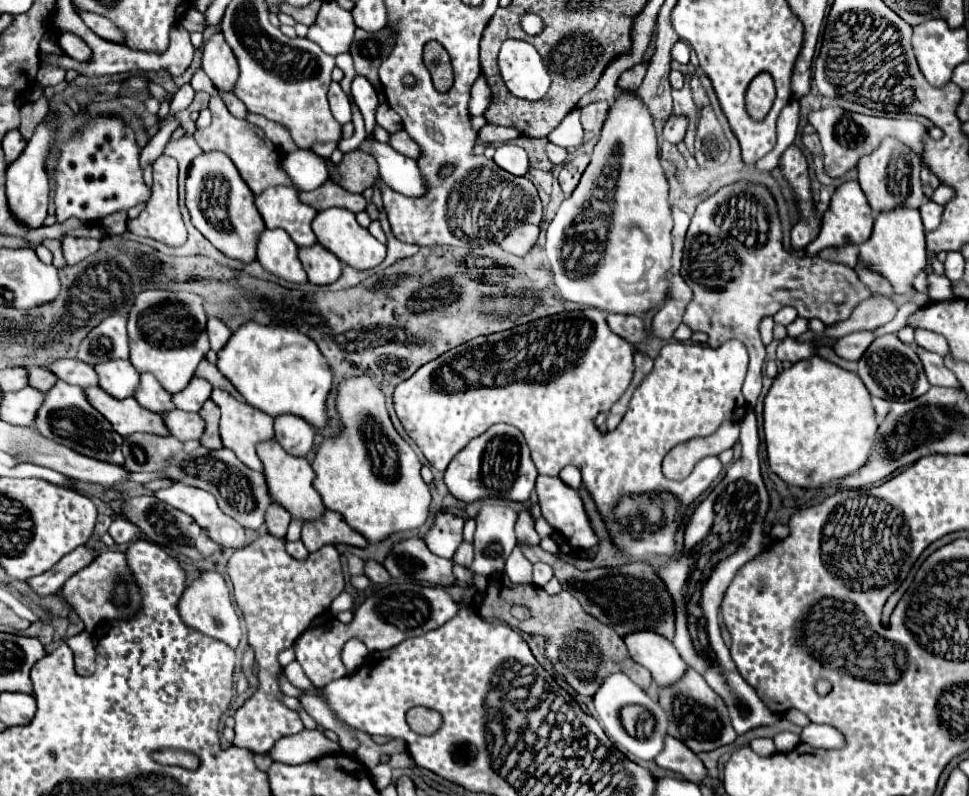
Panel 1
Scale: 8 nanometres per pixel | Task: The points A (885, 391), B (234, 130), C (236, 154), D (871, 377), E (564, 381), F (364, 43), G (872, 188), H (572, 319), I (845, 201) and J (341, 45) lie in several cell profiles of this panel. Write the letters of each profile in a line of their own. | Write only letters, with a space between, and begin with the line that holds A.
A D
B C
E H
F
G
I
J

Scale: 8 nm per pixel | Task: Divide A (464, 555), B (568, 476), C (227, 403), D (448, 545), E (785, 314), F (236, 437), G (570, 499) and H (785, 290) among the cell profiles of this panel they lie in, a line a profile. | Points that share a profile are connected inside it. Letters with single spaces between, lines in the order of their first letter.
A
B
C F
D
E
G
H

